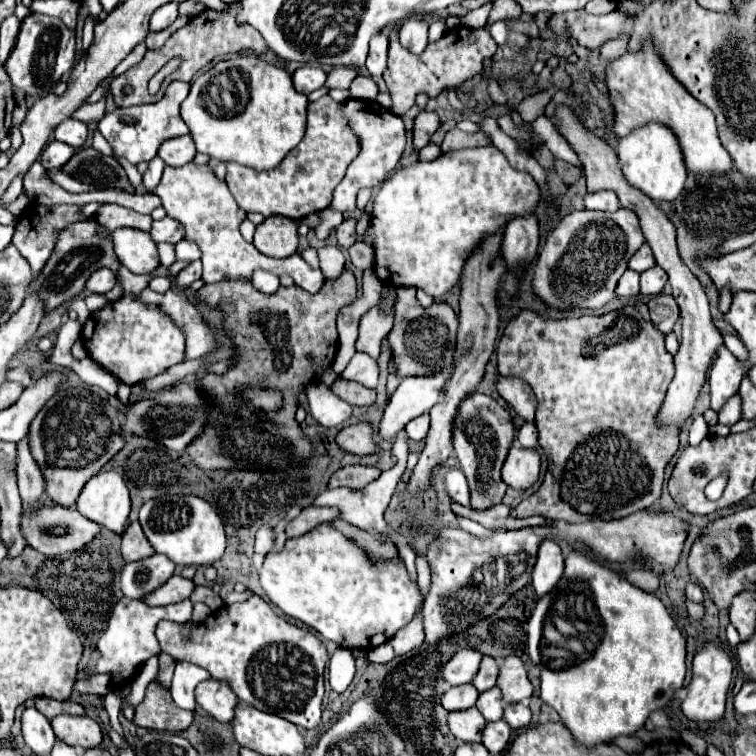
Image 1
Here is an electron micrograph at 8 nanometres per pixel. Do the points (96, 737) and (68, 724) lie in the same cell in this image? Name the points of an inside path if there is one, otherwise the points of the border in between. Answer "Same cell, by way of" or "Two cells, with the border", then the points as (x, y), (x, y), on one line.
Same cell, by way of (82, 730)

